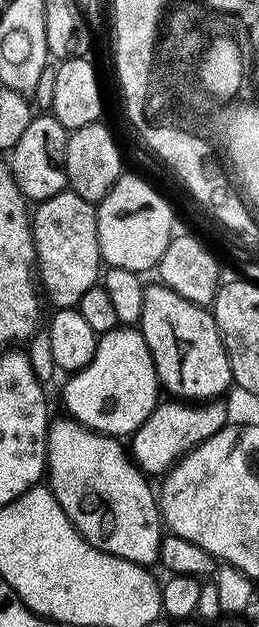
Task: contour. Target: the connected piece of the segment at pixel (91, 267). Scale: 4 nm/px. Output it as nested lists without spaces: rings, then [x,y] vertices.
[[[73,190],[62,191],[57,197],[38,204],[33,211],[33,226],[35,229],[35,248],[39,254],[37,264],[41,274],[41,287],[59,309],[78,308],[81,297],[89,293],[89,289],[100,286],[101,276],[105,271],[101,245],[99,244],[99,213],[96,204],[85,201]]]

